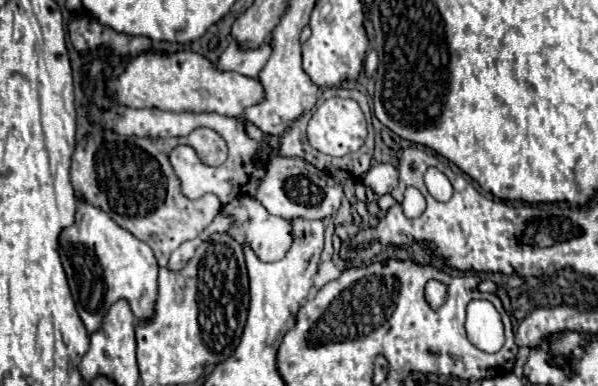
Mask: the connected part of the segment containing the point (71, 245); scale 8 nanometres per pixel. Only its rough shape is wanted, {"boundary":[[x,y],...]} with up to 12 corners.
{"boundary":[[79,202],[59,254],[89,334],[127,300],[153,316],[157,260]]}

